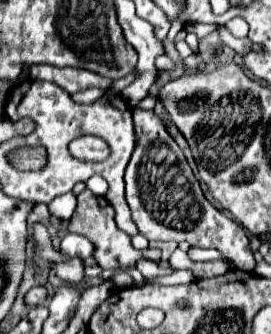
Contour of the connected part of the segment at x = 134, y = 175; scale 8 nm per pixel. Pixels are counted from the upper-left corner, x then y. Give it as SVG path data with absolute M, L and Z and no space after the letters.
M133 108L133 124L135 124L135 150L133 156L127 164L125 170L125 198L133 216L133 222L139 230L139 234L143 234L147 240L185 240L191 246L197 248L215 248L219 250L227 260L231 260L235 264L235 268L239 270L255 270L255 258L249 250L249 238L243 232L243 228L233 222L231 218L227 218L225 214L221 214L217 208L213 208L207 198L201 192L199 182L195 180L191 168L187 166L187 160L181 152L181 148L175 144L175 140L169 136L169 132L165 130L161 118L153 112L153 110L141 110L141 108Z

